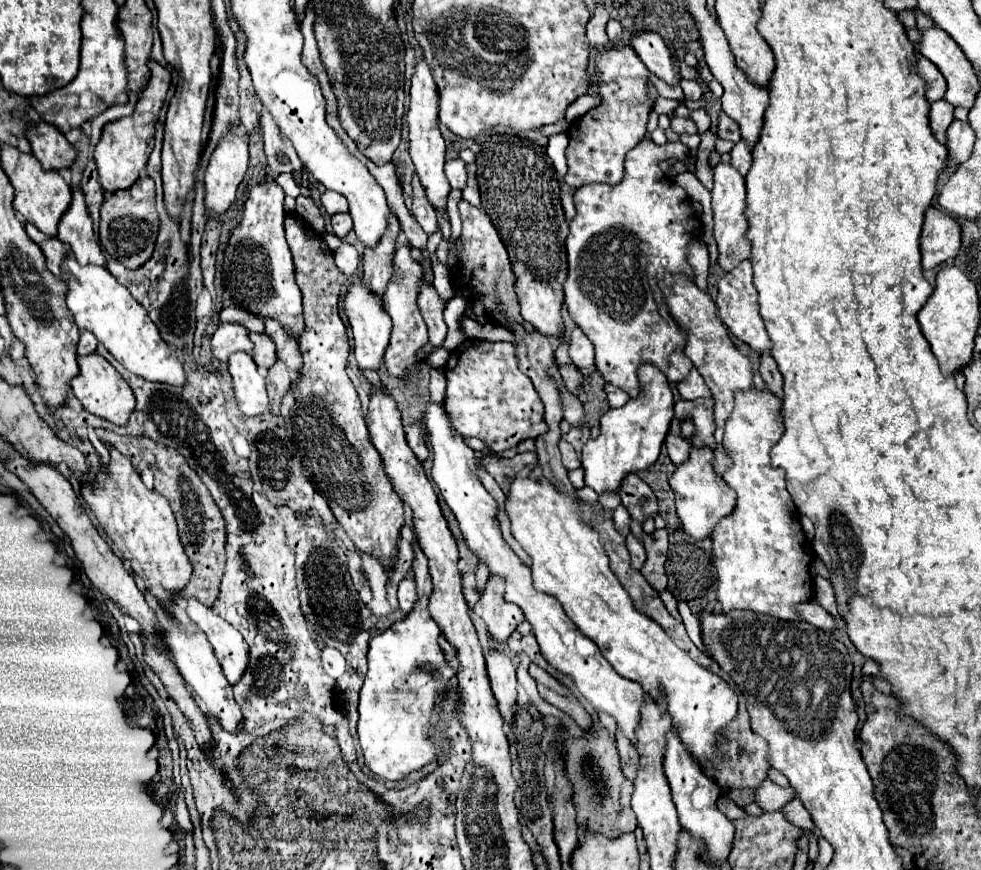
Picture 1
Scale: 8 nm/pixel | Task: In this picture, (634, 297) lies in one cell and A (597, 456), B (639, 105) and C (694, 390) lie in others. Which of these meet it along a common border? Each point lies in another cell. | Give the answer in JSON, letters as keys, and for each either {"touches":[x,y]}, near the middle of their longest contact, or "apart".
{"A":{"touches":[639,378]},"B":{"touches":[623,169]},"C":{"touches":[686,375]}}

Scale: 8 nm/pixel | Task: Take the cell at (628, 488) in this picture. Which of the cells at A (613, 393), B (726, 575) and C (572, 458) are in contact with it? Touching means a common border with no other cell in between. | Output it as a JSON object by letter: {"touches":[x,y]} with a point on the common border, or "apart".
{"A":"apart","B":"apart","C":"apart"}

